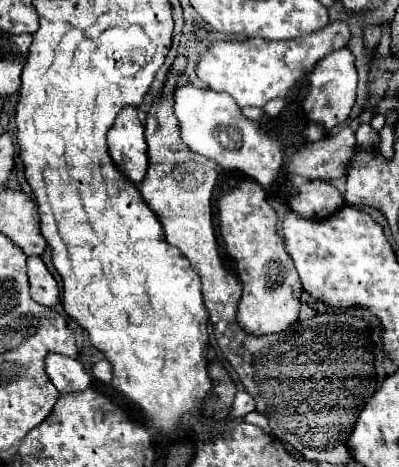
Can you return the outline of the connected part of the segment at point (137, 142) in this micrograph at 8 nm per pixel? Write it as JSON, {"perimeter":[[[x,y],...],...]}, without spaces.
{"perimeter":[[[124,107],[118,113],[118,119],[108,131],[108,153],[114,163],[126,171],[128,179],[136,185],[144,179],[148,169],[146,157],[146,141],[144,141],[144,125],[138,119],[136,107]]]}

